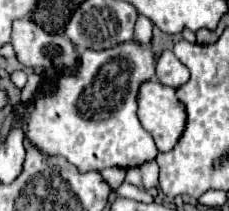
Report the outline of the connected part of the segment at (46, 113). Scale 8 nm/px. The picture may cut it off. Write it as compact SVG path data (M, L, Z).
M137 40L121 42L109 50L83 50L83 62L73 78L77 78L77 84L85 86L71 86L69 74L65 74L55 82L49 94L41 96L41 74L33 72L21 90L21 102L31 104L27 136L45 154L65 156L81 172L109 166L141 166L159 154L151 134L137 118L139 88L153 76L153 46Z

